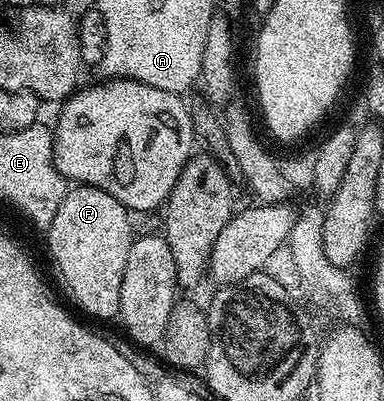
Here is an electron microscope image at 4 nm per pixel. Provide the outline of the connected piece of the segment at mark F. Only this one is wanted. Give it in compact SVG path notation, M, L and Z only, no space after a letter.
M75 185L57 208L53 221L45 229L51 259L75 303L95 319L115 319L121 301L121 281L125 261L133 242L131 219L127 207L109 193L96 187Z

